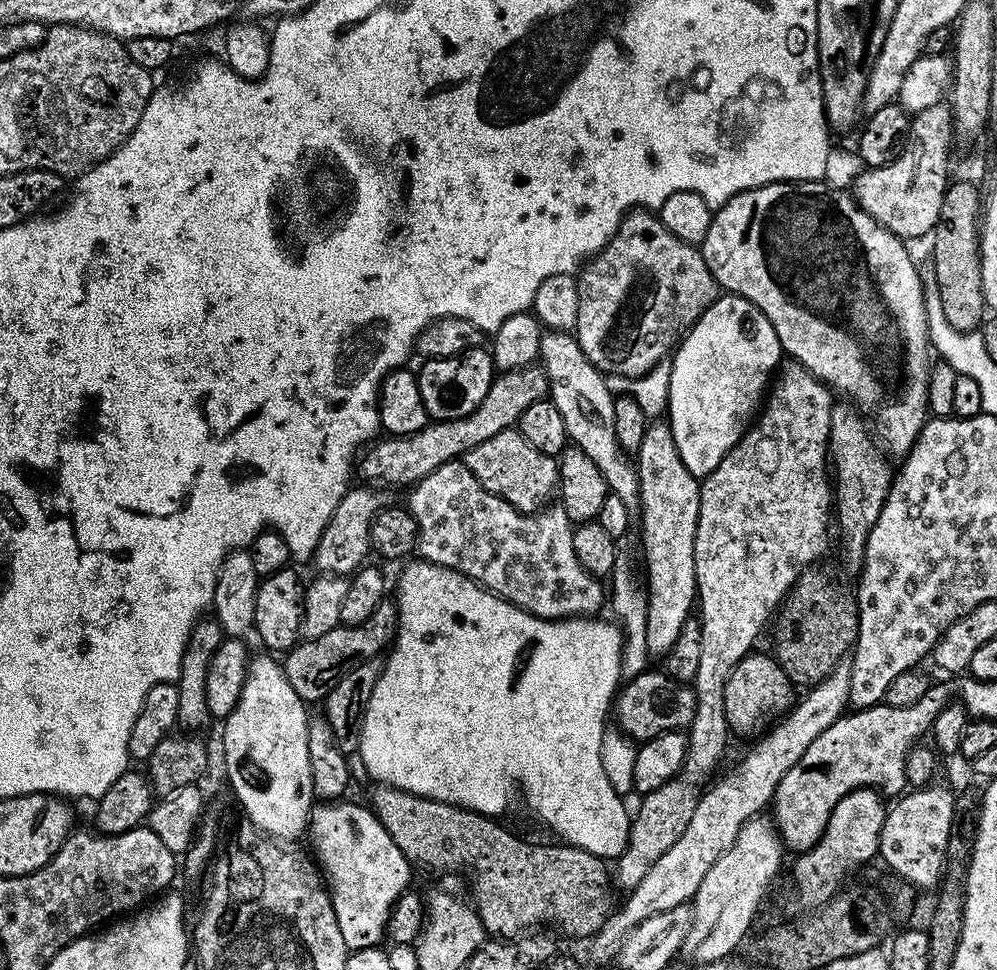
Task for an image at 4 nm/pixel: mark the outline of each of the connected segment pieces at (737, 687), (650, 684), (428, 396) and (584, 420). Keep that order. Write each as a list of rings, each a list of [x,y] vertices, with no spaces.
[[[756,650],[743,656],[738,666],[734,666],[730,678],[726,678],[726,722],[729,729],[740,736],[759,733],[765,725],[783,717],[793,707],[792,691],[792,679],[786,670],[782,670],[775,655],[763,656],[760,650]]]
[[[645,670],[639,672],[637,676],[631,677],[619,689],[614,700],[614,720],[620,723],[617,724],[619,731],[633,742],[658,738],[658,734],[663,732],[687,730],[694,722],[695,687],[680,684],[674,678],[670,678],[668,673],[663,670],[652,671]]]
[[[483,347],[471,348],[469,352],[460,352],[450,358],[438,358],[437,360],[425,359],[423,363],[424,365],[418,368],[422,402],[433,421],[457,420],[473,412],[482,402],[482,398],[486,398],[486,390],[490,390],[494,379],[494,365],[491,351],[485,350]]]
[[[544,332],[540,343],[539,367],[548,376],[548,391],[554,406],[566,422],[566,434],[575,447],[586,450],[594,458],[594,466],[602,470],[611,495],[622,498],[632,517],[640,515],[640,473],[633,457],[625,452],[615,434],[614,404],[616,396],[607,389],[605,373],[595,368],[586,358],[582,346],[572,332]]]

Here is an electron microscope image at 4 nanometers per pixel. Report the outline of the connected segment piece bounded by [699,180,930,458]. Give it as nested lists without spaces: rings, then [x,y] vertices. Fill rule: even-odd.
[[[819,180],[767,184],[734,194],[734,198],[730,198],[721,208],[715,209],[710,222],[710,230],[706,230],[704,243],[699,245],[706,266],[710,266],[710,274],[714,274],[721,289],[727,290],[733,296],[746,298],[755,308],[762,310],[770,326],[774,326],[774,334],[778,334],[781,349],[787,355],[789,352],[792,355],[789,357],[795,363],[806,366],[806,370],[810,370],[823,384],[827,384],[833,393],[840,395],[841,392],[844,396],[853,396],[857,404],[855,407],[861,413],[869,412],[870,415],[876,416],[874,432],[878,437],[879,447],[889,457],[897,456],[897,458],[908,455],[918,434],[930,419],[928,411],[930,345],[928,343],[928,319],[924,305],[924,282],[921,269],[916,269],[908,248],[909,245],[899,236],[890,234],[890,230],[886,230],[877,220],[870,218],[870,214],[866,214],[866,210],[862,210],[849,193],[847,196],[842,189],[831,188],[828,182]]]

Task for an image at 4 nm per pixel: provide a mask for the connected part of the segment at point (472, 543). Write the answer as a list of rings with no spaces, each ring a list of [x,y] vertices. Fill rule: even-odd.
[[[451,460],[429,476],[424,476],[414,487],[406,501],[416,523],[416,552],[431,564],[458,570],[464,576],[501,596],[522,610],[543,620],[569,620],[572,616],[595,617],[600,607],[606,604],[606,588],[599,579],[588,575],[574,554],[574,525],[566,510],[559,506],[548,506],[538,512],[525,514],[510,502],[490,494],[478,478],[460,460]]]

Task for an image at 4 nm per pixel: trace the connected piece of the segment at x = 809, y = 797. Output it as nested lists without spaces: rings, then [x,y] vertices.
[[[933,683],[927,694],[910,706],[899,708],[881,702],[875,704],[873,708],[849,711],[839,716],[829,728],[822,730],[822,734],[818,734],[818,738],[814,738],[814,742],[806,746],[806,754],[802,754],[802,758],[798,758],[798,762],[794,762],[790,770],[786,770],[782,782],[778,782],[776,792],[772,796],[770,816],[775,823],[776,831],[780,833],[785,849],[792,851],[793,848],[793,853],[796,854],[809,852],[822,838],[834,806],[838,806],[841,798],[856,788],[874,788],[885,797],[899,797],[906,788],[904,778],[906,754],[923,737],[920,735],[923,732],[925,735],[931,729],[934,718],[938,718],[938,714],[952,699],[950,685]]]

